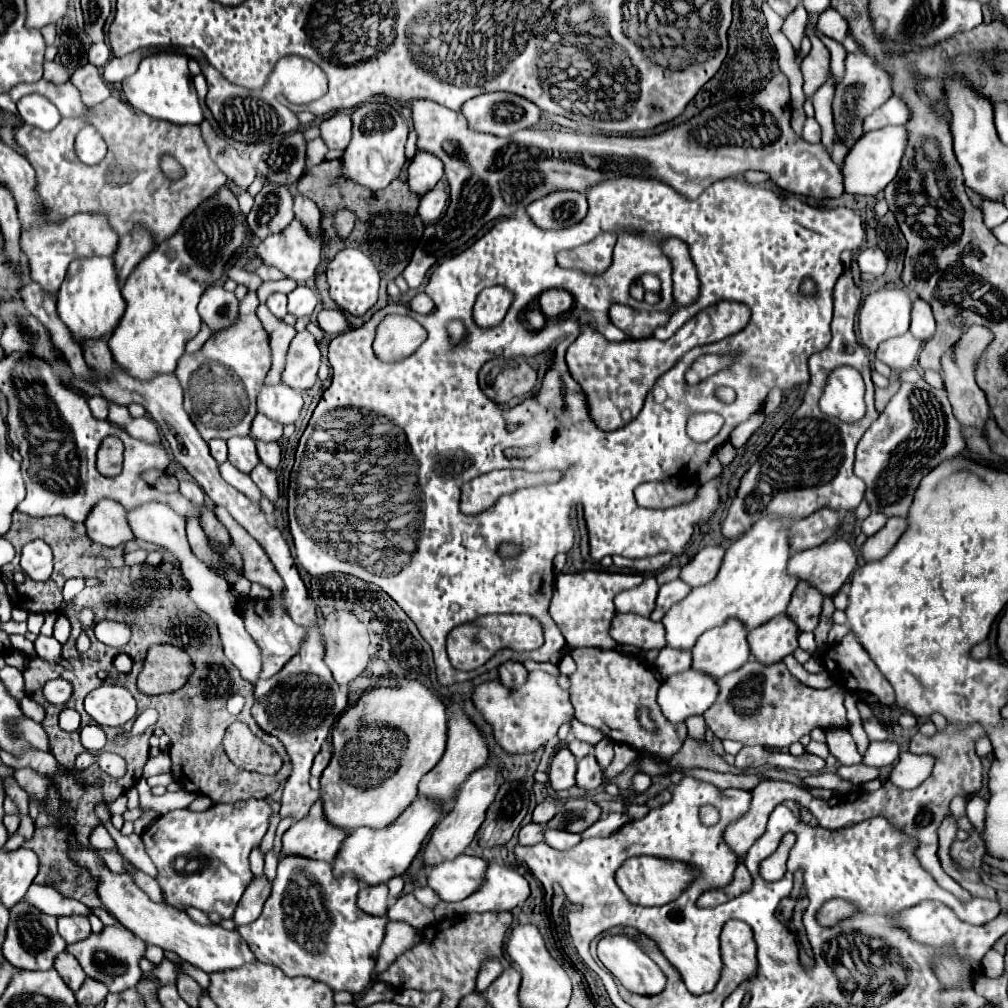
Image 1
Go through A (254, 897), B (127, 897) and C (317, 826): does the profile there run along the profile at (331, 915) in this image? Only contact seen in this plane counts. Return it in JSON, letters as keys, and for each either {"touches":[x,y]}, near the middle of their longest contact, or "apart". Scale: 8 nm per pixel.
{"A":{"touches":[260,911]},"B":{"touches":[246,942]},"C":{"touches":[308,857]}}

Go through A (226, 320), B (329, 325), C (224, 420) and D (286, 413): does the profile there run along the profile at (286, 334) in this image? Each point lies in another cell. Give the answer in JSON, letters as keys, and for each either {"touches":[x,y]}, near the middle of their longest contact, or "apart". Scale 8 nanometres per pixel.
{"A":"apart","B":"apart","C":{"touches":[268,338]},"D":{"touches":[272,383]}}

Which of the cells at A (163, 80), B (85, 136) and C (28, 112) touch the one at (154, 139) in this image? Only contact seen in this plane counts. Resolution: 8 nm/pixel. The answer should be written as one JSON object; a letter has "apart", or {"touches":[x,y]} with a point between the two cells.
{"A":{"touches":[156,118]},"B":{"touches":[99,135]},"C":{"touches":[41,128]}}

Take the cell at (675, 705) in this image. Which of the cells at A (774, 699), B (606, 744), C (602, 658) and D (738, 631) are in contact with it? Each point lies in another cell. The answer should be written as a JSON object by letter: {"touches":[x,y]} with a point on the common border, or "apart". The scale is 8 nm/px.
{"A":{"touches":[715,700]},"B":"apart","C":{"touches":[662,711]},"D":{"touches":[704,673]}}

